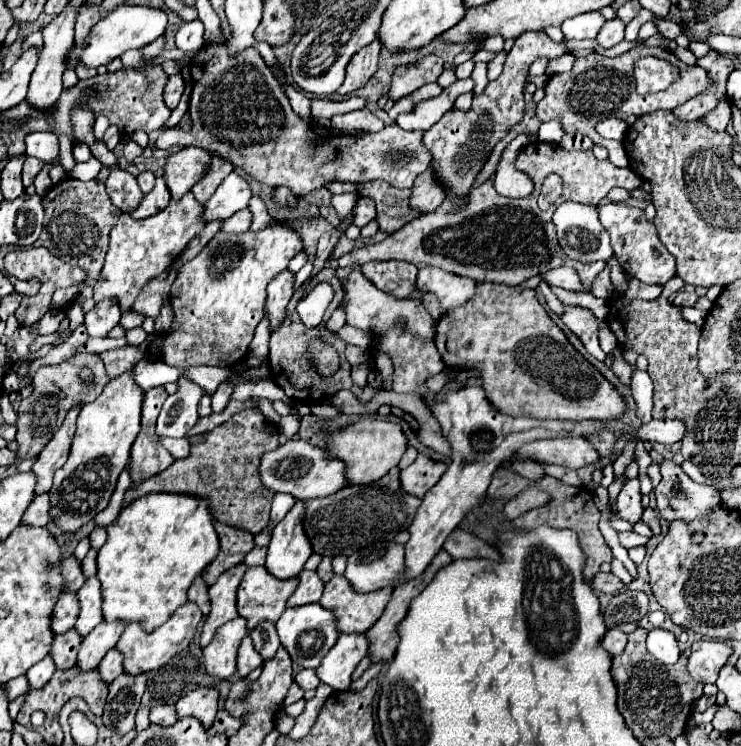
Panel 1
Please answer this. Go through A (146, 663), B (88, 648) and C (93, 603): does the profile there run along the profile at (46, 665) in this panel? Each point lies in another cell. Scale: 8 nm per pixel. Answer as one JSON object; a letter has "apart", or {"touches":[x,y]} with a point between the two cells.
{"A":"apart","B":"apart","C":"apart"}

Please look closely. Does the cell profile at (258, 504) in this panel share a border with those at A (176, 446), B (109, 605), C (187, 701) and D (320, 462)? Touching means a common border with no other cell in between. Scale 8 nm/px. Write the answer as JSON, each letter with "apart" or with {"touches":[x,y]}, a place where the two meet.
{"A":{"touches":[184,456]},"B":{"touches":[177,492]},"C":"apart","D":{"touches":[259,470]}}

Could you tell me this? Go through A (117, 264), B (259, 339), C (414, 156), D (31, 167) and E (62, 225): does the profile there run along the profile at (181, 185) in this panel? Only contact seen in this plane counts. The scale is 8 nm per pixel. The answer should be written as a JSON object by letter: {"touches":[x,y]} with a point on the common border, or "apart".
{"A":{"touches":[182,196]},"B":"apart","C":{"touches":[197,146]},"D":"apart","E":"apart"}

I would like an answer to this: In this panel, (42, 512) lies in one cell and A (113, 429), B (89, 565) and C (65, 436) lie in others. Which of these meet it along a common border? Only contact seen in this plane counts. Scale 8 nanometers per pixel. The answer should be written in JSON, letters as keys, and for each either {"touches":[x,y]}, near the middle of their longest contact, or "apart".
{"A":{"touches":[51,506]},"B":"apart","C":{"touches":[43,492]}}

